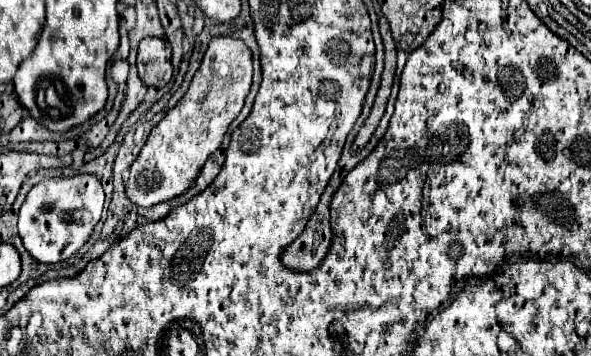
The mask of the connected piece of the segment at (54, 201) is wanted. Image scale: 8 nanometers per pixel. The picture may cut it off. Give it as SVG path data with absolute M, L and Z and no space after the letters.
M95 174L47 178L35 184L19 210L19 238L25 250L43 264L55 264L75 254L101 220L103 186Z

